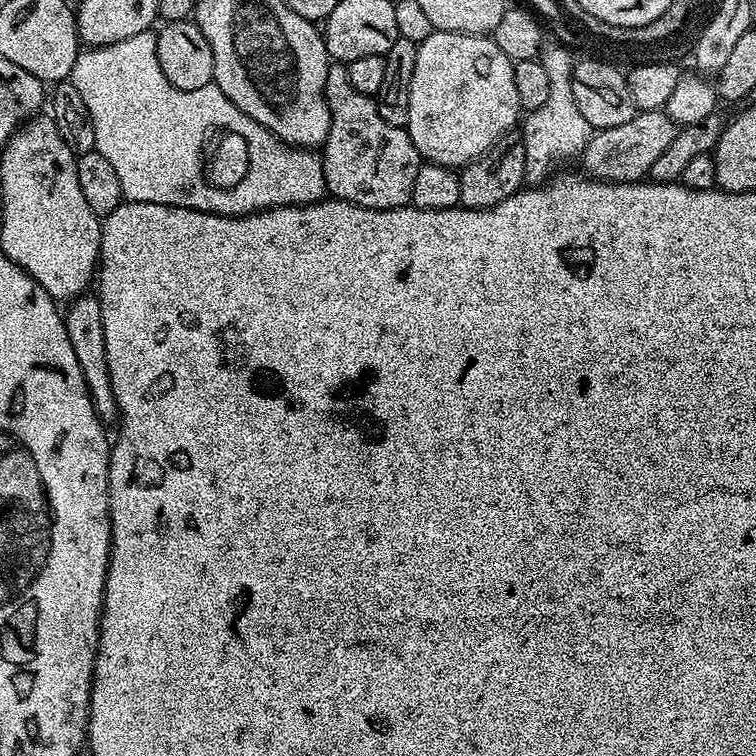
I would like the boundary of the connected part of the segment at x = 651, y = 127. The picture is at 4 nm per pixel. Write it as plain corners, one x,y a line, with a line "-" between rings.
637,111
630,122
622,122
622,126
593,131
578,160
584,163
583,171
591,179
606,180
609,184
634,184
647,177
650,166
654,166
654,161
674,142
677,131
678,126
667,111

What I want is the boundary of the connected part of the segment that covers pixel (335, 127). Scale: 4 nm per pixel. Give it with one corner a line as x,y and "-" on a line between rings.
329,63
324,97
328,99
330,106
330,134
322,145
328,196
357,204
359,208
386,210
387,208
405,207
412,199
414,178
418,175
422,163
414,142
410,142
407,128
390,126
390,122
386,122
386,118
382,118
382,114
378,114
375,99
366,94
358,94
358,90
354,90
346,64

